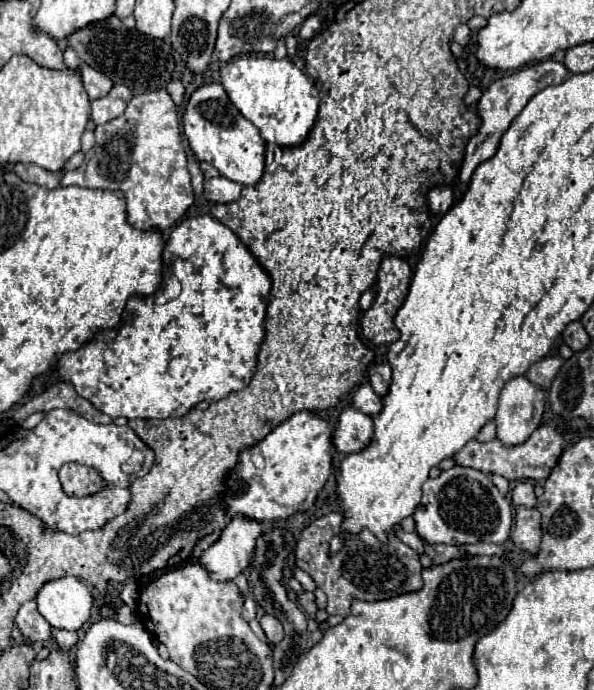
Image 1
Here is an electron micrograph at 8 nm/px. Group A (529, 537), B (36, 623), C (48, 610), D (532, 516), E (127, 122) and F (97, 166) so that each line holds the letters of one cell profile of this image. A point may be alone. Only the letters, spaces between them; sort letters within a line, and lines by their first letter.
A D
B
C
E F

